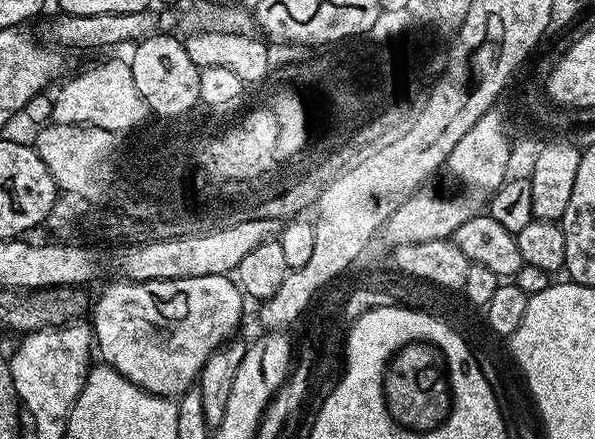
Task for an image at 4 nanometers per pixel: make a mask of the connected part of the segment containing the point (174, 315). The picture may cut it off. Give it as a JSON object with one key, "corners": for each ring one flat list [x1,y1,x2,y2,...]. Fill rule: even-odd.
{"corners":[[220,274,219,276,195,276,194,278,184,278,183,280,151,280,150,282,126,282,124,280,113,280,113,283,102,292,97,298,97,303,92,303,93,322,91,321,91,334,95,339,95,350,101,353,100,361,104,365,115,368,127,380,131,380,139,388,143,388,148,394,157,394,161,398,170,400,176,399,185,393,191,383,198,377,205,361,230,337,229,334,241,322,241,302,243,295,232,277]]}

